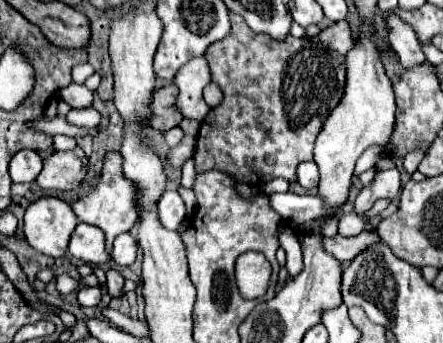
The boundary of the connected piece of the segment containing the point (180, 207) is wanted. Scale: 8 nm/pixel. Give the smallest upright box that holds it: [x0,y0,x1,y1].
[159,192,185,230]

